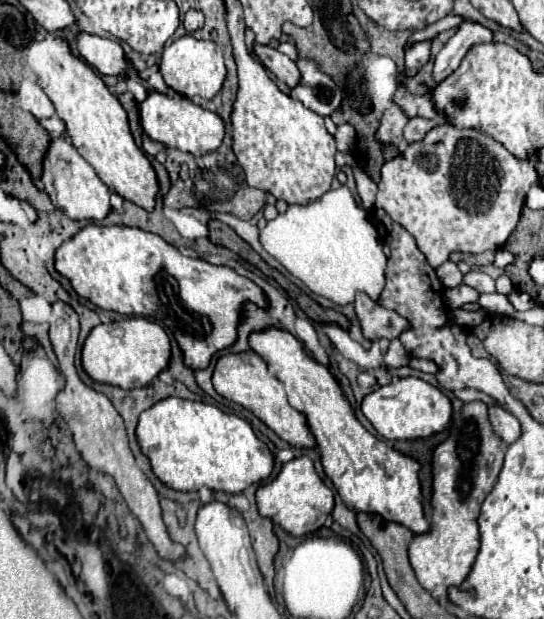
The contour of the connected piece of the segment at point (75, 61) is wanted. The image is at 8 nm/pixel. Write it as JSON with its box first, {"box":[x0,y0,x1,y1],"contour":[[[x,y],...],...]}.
{"box":[27,33,159,211],"contour":[[[45,33],[43,39],[33,41],[27,53],[27,63],[55,105],[57,117],[65,121],[71,143],[79,155],[97,171],[99,179],[123,199],[133,201],[145,211],[153,211],[155,195],[159,189],[155,171],[133,141],[125,109],[95,73],[95,69],[83,59],[75,57],[71,53],[69,41],[59,33]]]}

